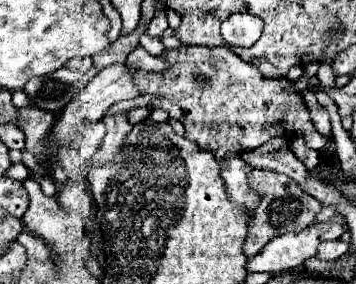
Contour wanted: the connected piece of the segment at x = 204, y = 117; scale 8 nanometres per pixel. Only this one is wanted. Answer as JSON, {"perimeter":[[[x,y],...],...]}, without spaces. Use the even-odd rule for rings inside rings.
{"perimeter":[[[180,46],[174,50],[164,50],[160,58],[164,58],[170,68],[162,73],[138,70],[138,74],[134,74],[138,92],[142,96],[156,94],[158,98],[148,106],[160,108],[168,112],[170,118],[180,120],[188,140],[194,140],[202,150],[216,154],[230,200],[248,216],[252,216],[258,208],[260,194],[248,184],[248,172],[252,168],[246,162],[240,162],[242,152],[262,148],[272,138],[282,138],[286,142],[292,136],[302,136],[306,146],[314,150],[322,150],[326,146],[328,136],[314,128],[304,96],[288,78],[264,78],[252,64],[242,62],[226,46]],[[200,80],[204,80],[204,84]],[[226,166],[232,168],[226,170]]]}

